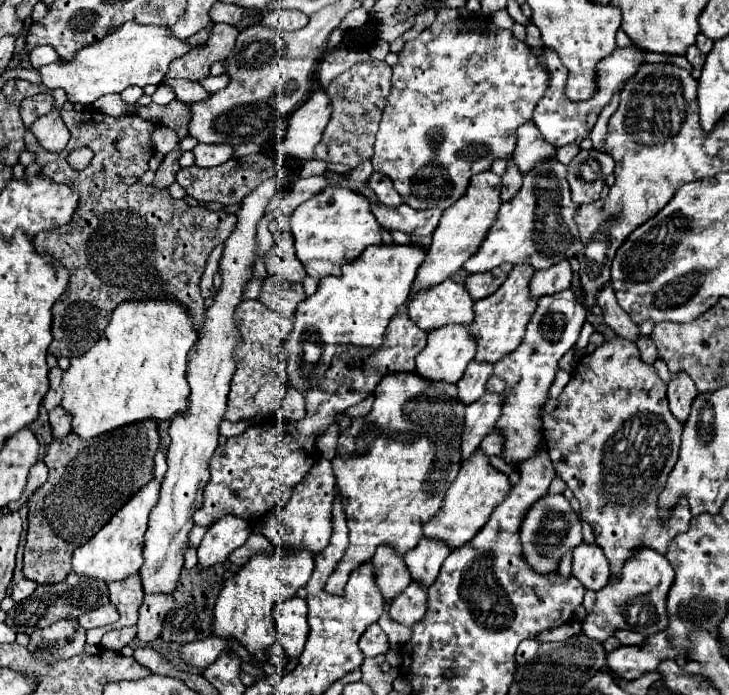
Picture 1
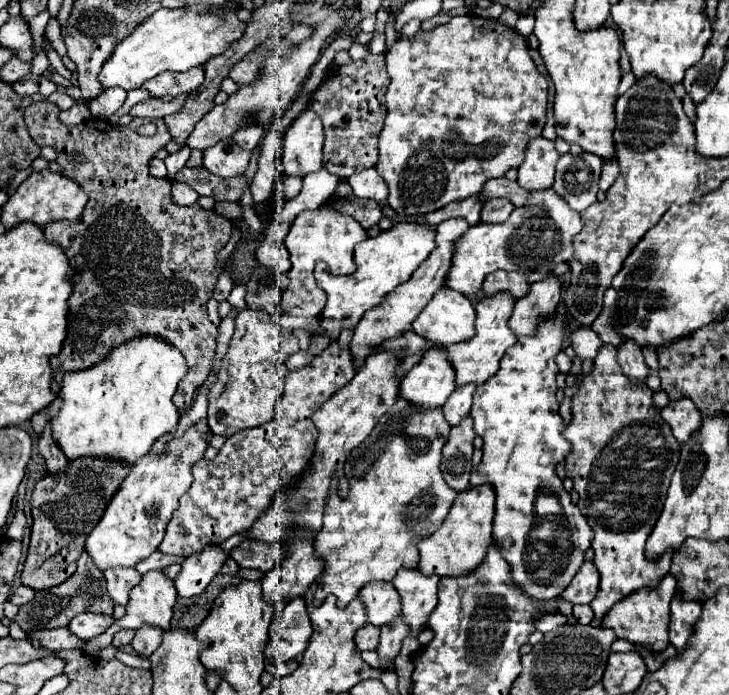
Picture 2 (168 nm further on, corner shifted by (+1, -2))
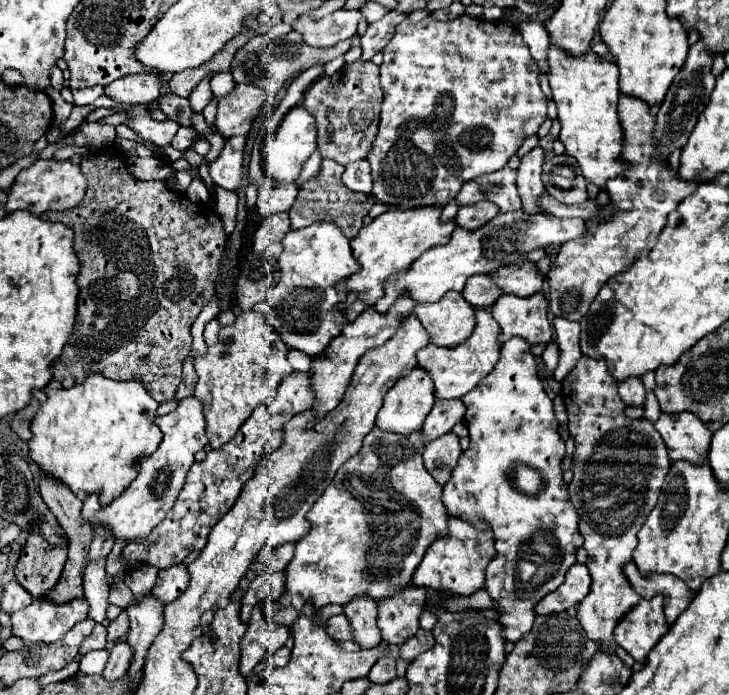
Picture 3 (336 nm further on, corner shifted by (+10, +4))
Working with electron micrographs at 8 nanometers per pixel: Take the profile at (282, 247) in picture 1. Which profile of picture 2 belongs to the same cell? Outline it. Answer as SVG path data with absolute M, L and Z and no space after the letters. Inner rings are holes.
M273 221L257 249L257 261L263 267L269 267L281 275L285 275L291 269L289 263L289 251L285 247L285 237L289 231L289 223L281 223L281 221Z

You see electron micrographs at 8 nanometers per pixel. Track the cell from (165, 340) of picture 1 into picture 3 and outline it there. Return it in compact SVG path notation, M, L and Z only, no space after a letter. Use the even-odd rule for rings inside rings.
M100 375L86 377L84 383L70 389L48 391L48 399L40 403L38 413L30 423L32 439L28 441L30 457L42 473L62 481L78 497L96 493L102 505L116 499L138 475L136 465L142 457L154 453L162 441L162 431L154 425L154 411L158 403L150 397L146 387L138 381L110 381Z

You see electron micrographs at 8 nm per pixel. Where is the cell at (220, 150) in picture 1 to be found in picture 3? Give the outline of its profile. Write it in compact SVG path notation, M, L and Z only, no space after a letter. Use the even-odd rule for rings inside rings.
M248 135L244 137L230 137L226 139L226 145L216 161L210 163L210 177L218 187L224 187L228 191L238 191L242 177L244 177L244 145Z

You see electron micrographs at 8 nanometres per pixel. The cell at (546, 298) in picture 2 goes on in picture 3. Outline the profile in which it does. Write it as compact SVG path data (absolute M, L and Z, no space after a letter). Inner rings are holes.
M542 293L528 299L518 295L502 295L492 309L492 317L500 325L500 345L510 337L522 337L530 345L550 343L554 337L554 327L548 321L548 301Z

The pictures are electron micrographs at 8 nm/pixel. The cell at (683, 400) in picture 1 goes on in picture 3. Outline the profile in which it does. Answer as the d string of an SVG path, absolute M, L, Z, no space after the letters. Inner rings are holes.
M678 413L666 415L656 421L656 429L664 439L670 461L690 461L700 465L708 457L712 433L694 417L694 413Z

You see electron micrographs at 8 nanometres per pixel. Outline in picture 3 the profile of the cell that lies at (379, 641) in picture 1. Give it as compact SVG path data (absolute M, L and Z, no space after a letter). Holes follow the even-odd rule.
M344 613L336 615L336 617L330 617L326 621L326 631L330 633L332 639L338 639L338 641L346 641L346 639L352 639L352 633L350 633L350 623L346 619Z

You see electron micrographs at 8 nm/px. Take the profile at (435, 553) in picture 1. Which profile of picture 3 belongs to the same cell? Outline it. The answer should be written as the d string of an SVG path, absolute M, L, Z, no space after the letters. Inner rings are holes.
M406 587L378 601L378 629L386 643L402 645L420 629L418 619L426 603L426 589Z

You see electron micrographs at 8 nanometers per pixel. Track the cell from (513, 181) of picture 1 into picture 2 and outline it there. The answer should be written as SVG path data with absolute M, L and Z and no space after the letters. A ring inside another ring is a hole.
M491 199L481 211L481 221L483 223L501 223L501 221L509 219L511 211L513 211L513 205L509 199Z

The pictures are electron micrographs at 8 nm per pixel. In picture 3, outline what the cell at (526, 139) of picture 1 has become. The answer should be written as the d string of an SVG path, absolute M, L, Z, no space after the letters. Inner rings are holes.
M536 147L522 157L522 163L518 167L518 193L524 203L522 209L530 215L542 213L542 209L538 209L538 197L544 193L544 185L540 179L542 165L544 165L544 149Z

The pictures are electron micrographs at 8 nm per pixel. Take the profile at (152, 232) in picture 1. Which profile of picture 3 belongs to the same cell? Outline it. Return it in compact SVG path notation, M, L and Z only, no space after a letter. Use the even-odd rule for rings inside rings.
M108 147L106 151L102 151L100 155L90 155L82 159L82 173L87 179L87 189L83 201L68 211L46 211L40 217L44 221L60 221L64 225L68 225L74 231L74 251L80 259L80 273L78 273L78 287L80 287L80 297L78 297L78 315L76 315L76 323L74 323L74 331L68 339L68 343L64 345L64 351L60 355L60 359L54 365L54 379L62 383L64 389L74 387L78 383L82 383L90 373L98 373L116 381L142 381L142 385L146 385L146 389L150 389L150 395L158 401L170 401L178 389L180 383L180 373L182 373L182 363L186 359L186 355L190 353L190 345L192 345L192 335L190 335L190 327L196 321L198 313L202 311L202 307L212 301L214 291L216 291L216 279L220 275L220 259L222 259L222 251L226 245L226 233L224 233L224 225L220 221L220 217L212 211L210 205L206 203L192 203L184 193L174 193L170 191L162 181L138 181L134 179L128 169L126 169L126 159L122 155L122 151L118 151L116 147Z

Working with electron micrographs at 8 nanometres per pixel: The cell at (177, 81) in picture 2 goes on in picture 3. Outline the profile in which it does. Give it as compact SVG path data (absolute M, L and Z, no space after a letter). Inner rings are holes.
M126 75L104 87L104 95L118 103L152 103L160 95L160 75Z

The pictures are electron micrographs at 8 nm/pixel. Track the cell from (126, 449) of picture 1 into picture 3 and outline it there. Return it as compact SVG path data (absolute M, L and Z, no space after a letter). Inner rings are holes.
M32 531L14 571L16 581L32 597L44 597L58 583L66 563L66 553L66 547L50 547L40 533Z

